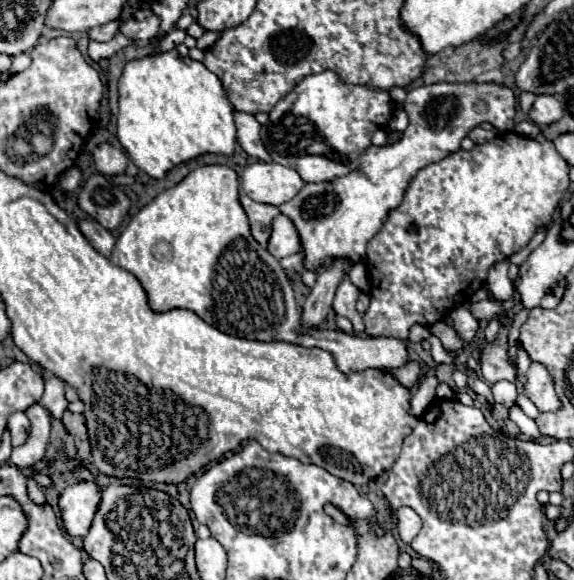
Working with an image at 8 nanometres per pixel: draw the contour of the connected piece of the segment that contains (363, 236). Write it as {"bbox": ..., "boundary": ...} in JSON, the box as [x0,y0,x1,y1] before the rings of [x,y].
{"bbox":[279,82,515,272],"boundary":[[[439,82],[419,86],[407,92],[403,110],[409,116],[409,126],[397,144],[385,148],[371,146],[371,150],[361,158],[363,170],[353,170],[335,182],[305,184],[291,202],[279,206],[301,238],[303,270],[317,272],[335,256],[347,256],[353,262],[363,262],[365,244],[369,244],[369,240],[381,230],[385,216],[399,206],[405,188],[421,168],[459,150],[459,142],[469,134],[469,130],[483,122],[489,122],[499,132],[511,132],[515,126],[515,96],[507,86],[495,82]]]}

